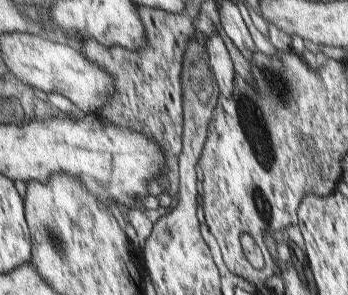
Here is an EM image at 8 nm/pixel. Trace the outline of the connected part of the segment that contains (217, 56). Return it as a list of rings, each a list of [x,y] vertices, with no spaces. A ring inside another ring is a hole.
[[[217,33],[210,37],[206,36],[205,44],[219,91],[226,99],[230,99],[234,91],[235,75],[237,73],[228,48]]]

